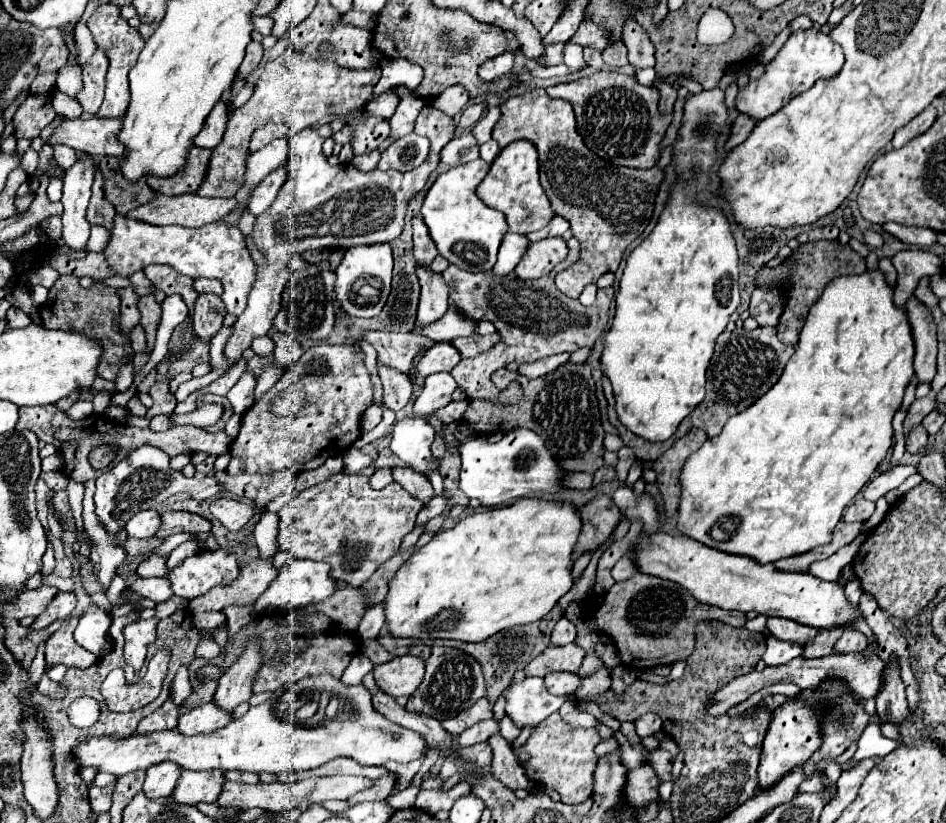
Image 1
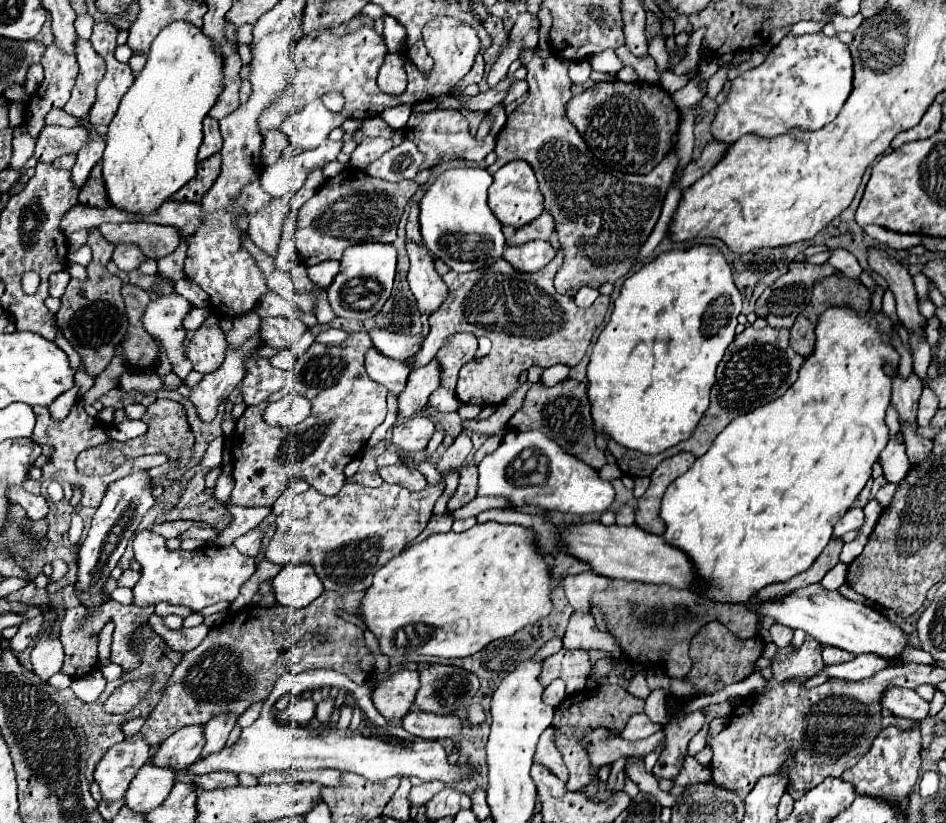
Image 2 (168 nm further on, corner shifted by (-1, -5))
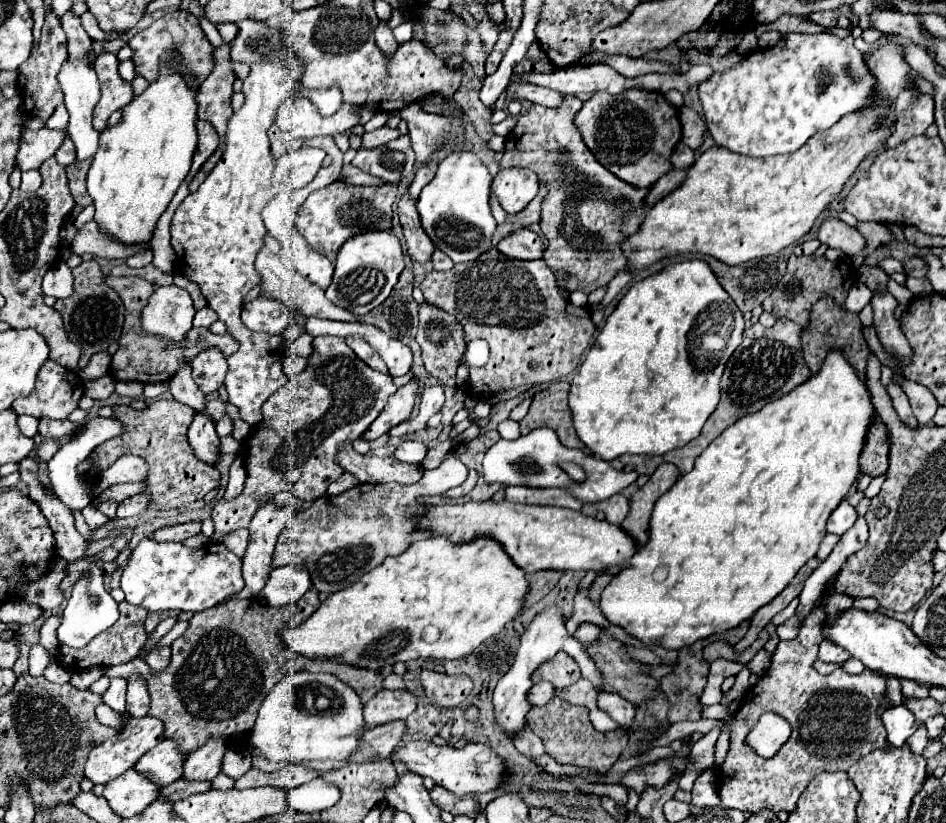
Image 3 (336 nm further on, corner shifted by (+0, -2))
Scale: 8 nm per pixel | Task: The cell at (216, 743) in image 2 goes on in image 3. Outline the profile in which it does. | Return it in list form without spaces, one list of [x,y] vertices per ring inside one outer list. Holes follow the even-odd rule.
[[[215,736],[201,744],[189,754],[183,768],[183,778],[187,780],[213,780],[221,770],[223,752],[227,748],[225,736]]]

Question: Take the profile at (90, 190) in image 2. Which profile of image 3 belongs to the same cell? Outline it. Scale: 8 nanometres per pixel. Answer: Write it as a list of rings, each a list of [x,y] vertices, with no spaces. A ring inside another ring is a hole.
[[[91,158],[89,160],[83,160],[83,162],[75,162],[67,168],[67,176],[69,176],[69,188],[71,188],[71,194],[77,202],[79,208],[85,208],[89,204],[93,204],[93,198],[87,194],[87,172],[89,172],[89,164],[91,164]]]

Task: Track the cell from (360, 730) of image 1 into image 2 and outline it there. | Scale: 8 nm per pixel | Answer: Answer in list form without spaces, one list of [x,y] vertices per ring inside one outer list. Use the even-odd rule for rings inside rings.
[[[326,669],[326,671],[302,671],[302,673],[286,673],[282,675],[270,697],[262,705],[262,713],[254,725],[242,731],[238,743],[234,747],[224,747],[220,753],[214,753],[206,759],[198,759],[188,767],[190,775],[202,775],[210,771],[230,771],[230,773],[250,773],[262,775],[268,771],[308,771],[308,769],[338,769],[356,773],[368,781],[386,781],[394,775],[400,777],[418,777],[422,781],[442,781],[446,785],[458,783],[460,779],[470,777],[476,767],[472,763],[448,763],[444,747],[438,741],[418,739],[404,731],[402,727],[386,721],[376,707],[372,705],[372,689],[370,685],[356,685],[346,675]],[[318,687],[342,687],[352,693],[356,706],[365,714],[366,719],[378,729],[378,737],[362,737],[362,734],[350,733],[337,728],[310,729],[294,723],[280,723],[274,719],[274,703],[284,695],[302,695],[306,691],[314,691]]]

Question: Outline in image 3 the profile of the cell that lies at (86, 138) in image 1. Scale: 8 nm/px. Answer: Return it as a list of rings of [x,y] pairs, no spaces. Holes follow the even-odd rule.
[[[39,128],[27,132],[17,152],[17,166],[21,170],[37,170],[47,158],[55,156],[65,136],[67,136],[65,130],[51,130],[51,128]]]

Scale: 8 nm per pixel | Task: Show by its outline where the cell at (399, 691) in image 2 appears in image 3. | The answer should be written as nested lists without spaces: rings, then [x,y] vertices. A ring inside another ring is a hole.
[[[381,690],[377,692],[363,710],[369,726],[405,720],[415,710],[415,696],[409,690]]]

